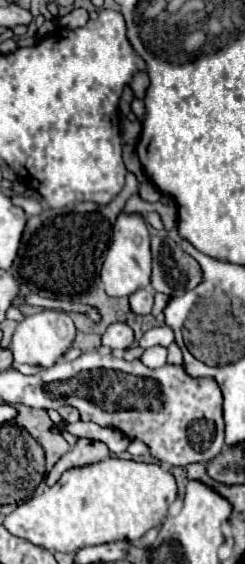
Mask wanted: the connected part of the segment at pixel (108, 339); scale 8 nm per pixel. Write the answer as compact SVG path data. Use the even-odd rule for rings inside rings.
M112 323L102 335L102 345L110 347L112 351L124 351L132 345L132 341L134 341L134 331L126 323Z

